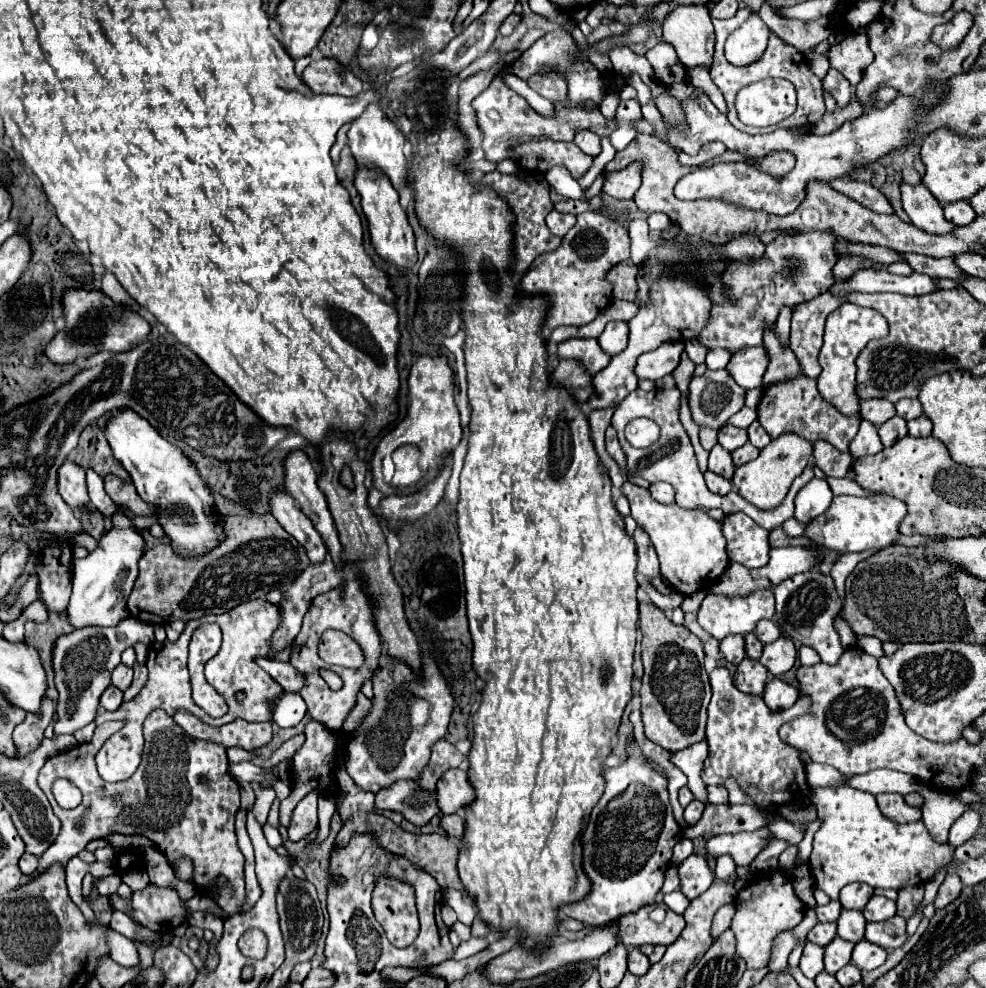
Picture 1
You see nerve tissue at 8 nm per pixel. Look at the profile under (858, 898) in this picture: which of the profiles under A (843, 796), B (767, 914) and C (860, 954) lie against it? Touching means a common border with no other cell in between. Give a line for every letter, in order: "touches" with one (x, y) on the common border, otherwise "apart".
A: touches (854, 882)
B: apart
C: apart

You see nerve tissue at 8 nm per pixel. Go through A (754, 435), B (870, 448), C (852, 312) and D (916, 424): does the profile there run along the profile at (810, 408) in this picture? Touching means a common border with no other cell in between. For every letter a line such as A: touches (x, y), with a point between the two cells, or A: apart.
A: touches (764, 428)
B: touches (855, 435)
C: touches (832, 404)
D: apart

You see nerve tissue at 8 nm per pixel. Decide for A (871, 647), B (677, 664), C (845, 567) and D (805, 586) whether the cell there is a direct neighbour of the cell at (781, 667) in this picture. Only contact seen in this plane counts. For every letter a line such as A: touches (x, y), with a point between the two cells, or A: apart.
A: apart
B: apart
C: apart
D: touches (788, 637)

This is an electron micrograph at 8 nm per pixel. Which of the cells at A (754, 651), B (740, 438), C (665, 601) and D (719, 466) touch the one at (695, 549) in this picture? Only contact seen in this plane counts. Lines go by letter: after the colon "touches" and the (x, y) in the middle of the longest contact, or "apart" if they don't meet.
A: apart
B: apart
C: touches (679, 592)
D: apart

